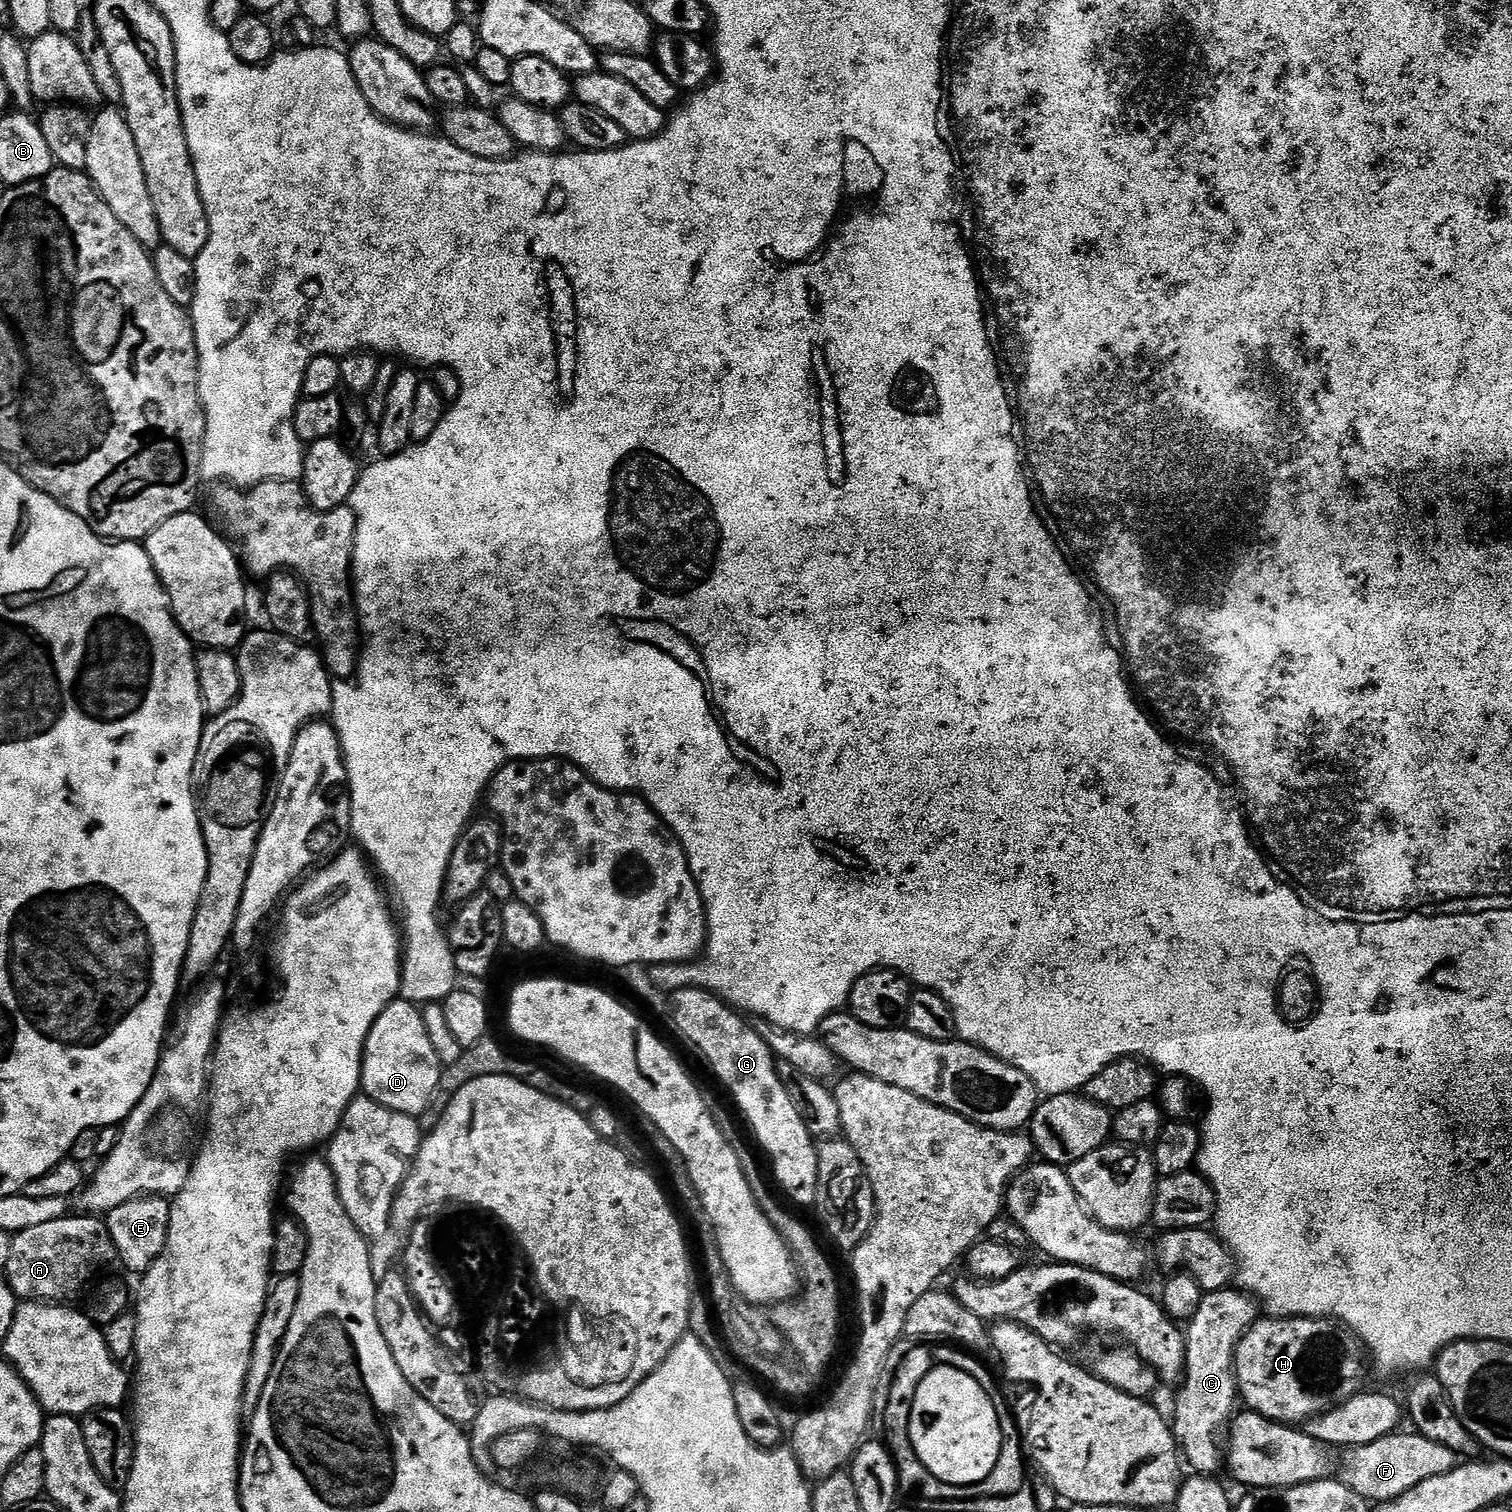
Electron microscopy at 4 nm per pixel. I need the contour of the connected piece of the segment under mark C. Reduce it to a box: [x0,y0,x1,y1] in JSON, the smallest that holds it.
[1170,1286,1258,1474]

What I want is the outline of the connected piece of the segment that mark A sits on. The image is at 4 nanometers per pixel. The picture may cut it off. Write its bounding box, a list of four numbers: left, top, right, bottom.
[6,1214,117,1305]

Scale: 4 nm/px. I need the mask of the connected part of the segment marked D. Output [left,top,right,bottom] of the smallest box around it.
[360,998,442,1118]

